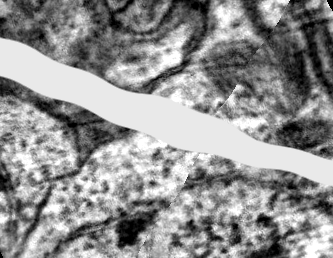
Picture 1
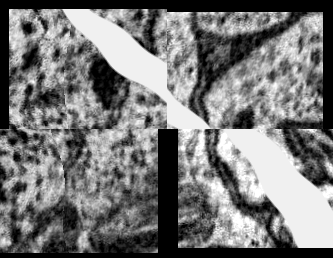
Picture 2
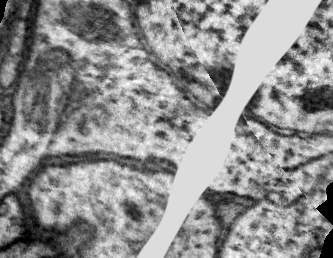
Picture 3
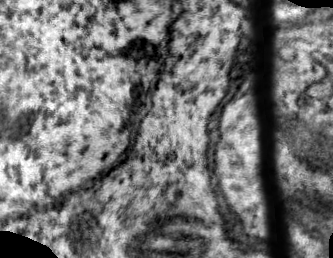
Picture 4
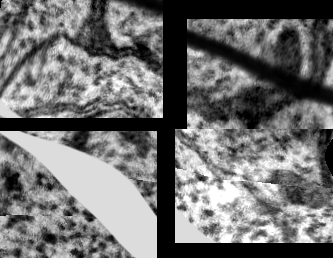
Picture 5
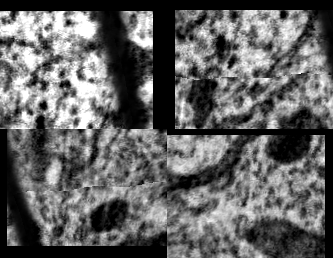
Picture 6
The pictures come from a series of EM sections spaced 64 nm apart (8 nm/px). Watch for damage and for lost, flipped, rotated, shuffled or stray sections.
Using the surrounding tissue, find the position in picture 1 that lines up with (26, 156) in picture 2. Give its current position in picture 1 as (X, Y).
(234, 230)

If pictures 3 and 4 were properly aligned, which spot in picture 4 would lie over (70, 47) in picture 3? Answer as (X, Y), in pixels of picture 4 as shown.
(112, 236)

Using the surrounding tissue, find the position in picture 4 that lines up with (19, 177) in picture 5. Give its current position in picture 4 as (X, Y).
(125, 6)

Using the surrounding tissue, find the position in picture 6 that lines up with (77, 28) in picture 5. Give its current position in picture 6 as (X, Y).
(140, 50)

